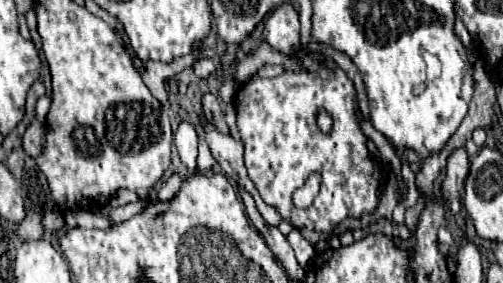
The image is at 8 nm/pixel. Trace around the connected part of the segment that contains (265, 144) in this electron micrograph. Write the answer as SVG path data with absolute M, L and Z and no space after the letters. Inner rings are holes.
M304 54L302 56L302 70L292 72L286 70L280 76L274 78L262 78L252 76L236 94L234 106L238 112L238 128L244 144L244 164L248 170L248 176L256 184L262 200L278 210L284 222L288 222L294 228L308 228L314 232L332 232L336 224L340 224L344 218L362 218L364 214L372 214L380 204L380 190L384 184L384 174L380 170L380 164L370 160L368 152L368 138L364 136L360 128L360 118L356 116L358 110L358 98L354 90L354 82L346 76L342 68L330 68L322 62L318 62L314 56ZM318 110L326 110L332 116L332 132L324 134L318 128ZM312 172L322 174L320 192L314 198L312 206L302 210L296 208L290 200L294 190L302 188Z

